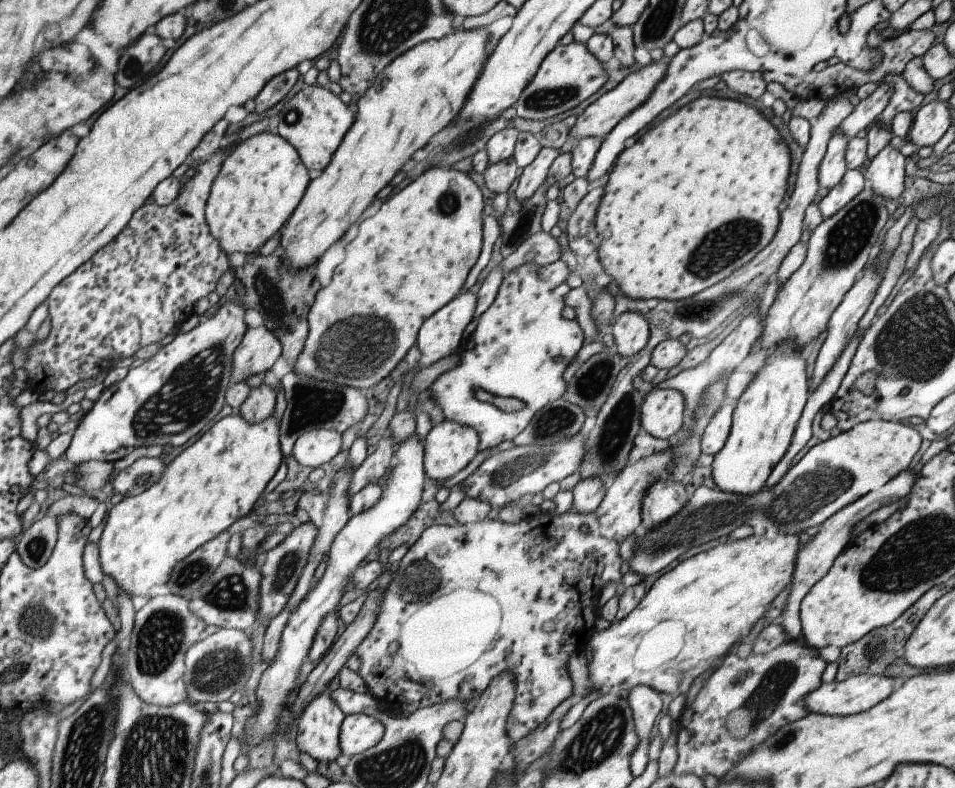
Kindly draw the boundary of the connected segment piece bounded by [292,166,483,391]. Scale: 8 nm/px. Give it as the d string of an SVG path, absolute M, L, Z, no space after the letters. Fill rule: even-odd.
M433 166L431 170L427 170L419 178L415 178L409 186L405 186L401 192L391 196L389 202L385 202L373 216L369 216L363 222L359 222L357 236L344 247L345 258L334 267L331 282L327 286L319 287L317 294L315 294L315 300L313 300L311 308L307 311L308 333L305 337L303 350L297 356L292 371L297 376L307 376L307 378L313 380L325 380L325 382L351 386L362 391L375 386L379 380L383 380L393 370L394 366L399 364L399 360L405 356L405 352L415 344L417 331L423 324L423 321L461 292L467 273L471 270L471 266L475 264L475 260L477 260L481 250L482 209L481 191L479 191L479 188L473 183L471 178L458 170L451 168L442 170L438 166Z

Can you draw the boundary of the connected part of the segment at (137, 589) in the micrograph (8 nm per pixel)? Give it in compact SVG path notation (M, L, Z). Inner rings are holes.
M237 413L224 416L165 465L157 484L137 495L123 497L114 504L96 542L102 574L109 576L117 590L130 598L149 598L149 588L165 584L177 562L253 510L253 504L281 463L279 424L280 420L273 413L255 424L245 422Z

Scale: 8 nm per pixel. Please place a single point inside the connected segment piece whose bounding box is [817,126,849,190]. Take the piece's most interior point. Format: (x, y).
(832, 166)

